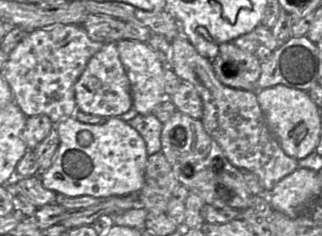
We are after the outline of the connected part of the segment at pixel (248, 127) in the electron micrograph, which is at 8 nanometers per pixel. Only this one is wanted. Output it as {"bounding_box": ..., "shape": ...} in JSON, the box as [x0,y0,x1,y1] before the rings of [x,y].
{"bounding_box":[171,36,299,192],"shape":[[[184,36],[171,42],[173,51],[171,69],[183,81],[191,83],[203,102],[201,122],[206,132],[221,147],[225,156],[235,167],[246,169],[259,177],[264,192],[271,192],[284,177],[299,168],[299,161],[288,156],[270,131],[258,102],[257,93],[230,88],[217,78],[212,60],[198,53]]]}

